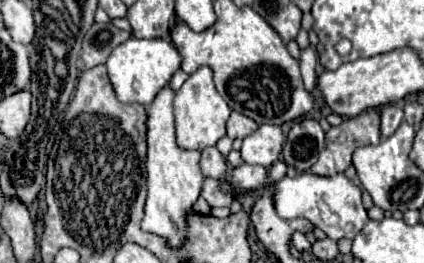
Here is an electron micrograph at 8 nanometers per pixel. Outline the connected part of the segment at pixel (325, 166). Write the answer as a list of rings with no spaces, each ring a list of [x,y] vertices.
[[[366,110],[354,118],[346,118],[340,126],[326,132],[326,148],[310,172],[318,176],[334,176],[350,166],[352,152],[358,146],[378,144],[380,116],[378,110]]]

